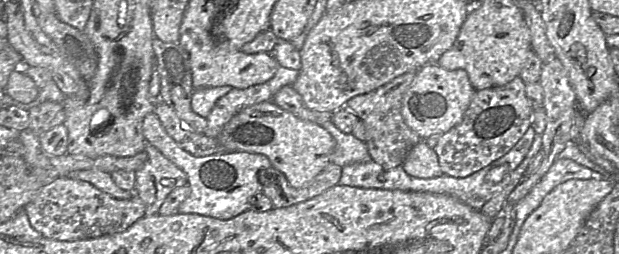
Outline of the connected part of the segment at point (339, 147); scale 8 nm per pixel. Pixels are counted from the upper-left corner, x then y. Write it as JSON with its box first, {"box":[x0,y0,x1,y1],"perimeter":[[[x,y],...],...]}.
{"box":[322,120,371,167],"perimeter":[[[332,120],[324,122],[322,126],[335,140],[334,150],[330,155],[331,163],[344,167],[371,160],[364,141],[360,141],[351,133],[343,133],[333,124]]]}

